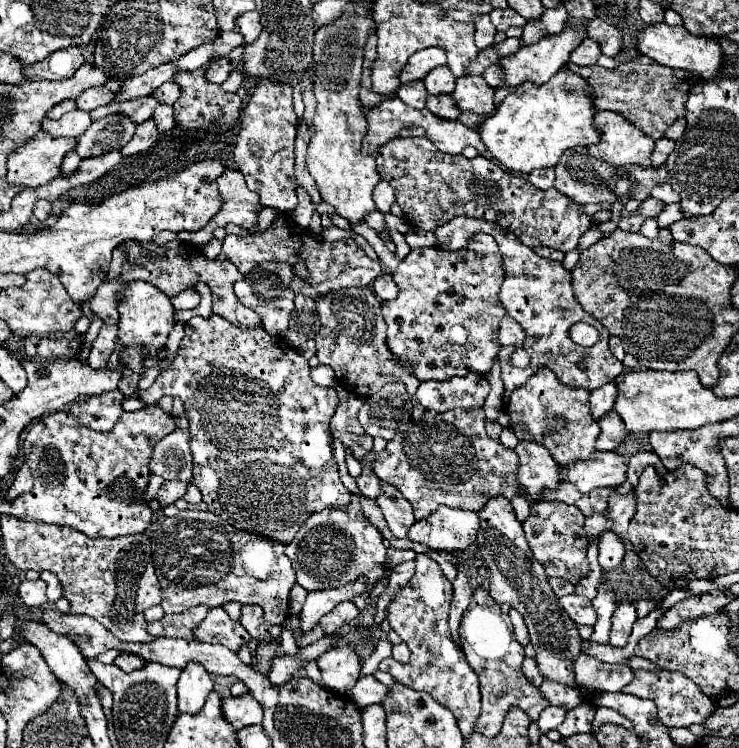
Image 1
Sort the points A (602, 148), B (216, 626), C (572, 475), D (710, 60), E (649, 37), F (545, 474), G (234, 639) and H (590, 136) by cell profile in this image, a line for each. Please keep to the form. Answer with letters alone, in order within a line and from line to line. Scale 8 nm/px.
A
B G
C
D E
F
H

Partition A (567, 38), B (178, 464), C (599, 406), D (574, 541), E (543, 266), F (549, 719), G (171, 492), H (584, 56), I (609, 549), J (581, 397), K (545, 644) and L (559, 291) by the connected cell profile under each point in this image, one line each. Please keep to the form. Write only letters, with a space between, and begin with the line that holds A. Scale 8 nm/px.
A
B
C
D
E L
F
G
H
I
J
K

